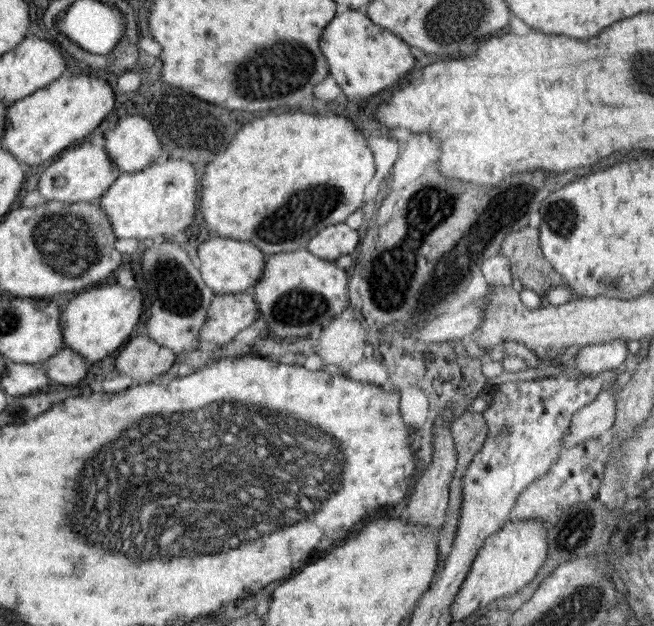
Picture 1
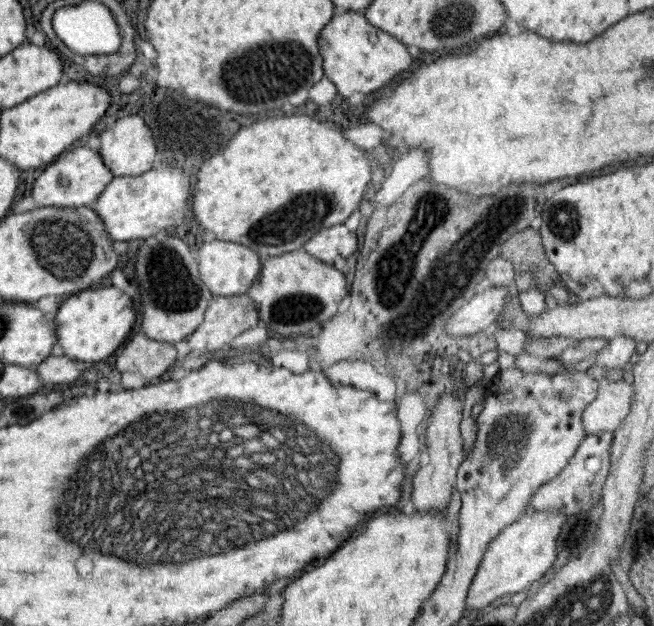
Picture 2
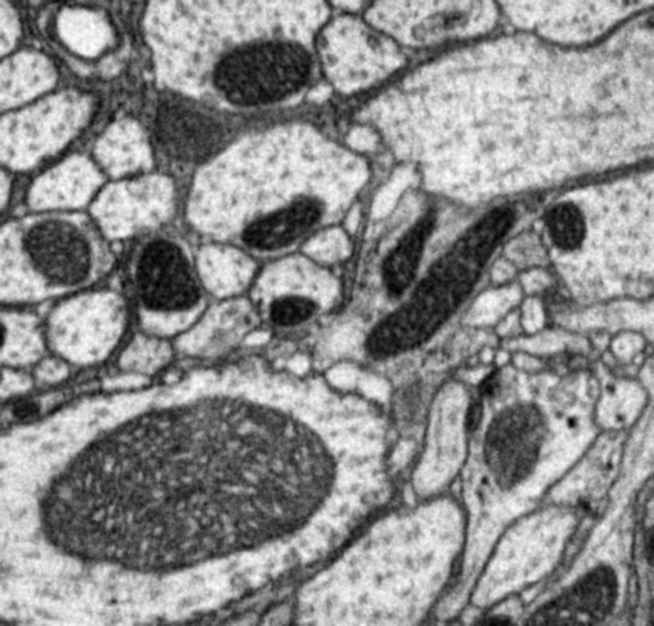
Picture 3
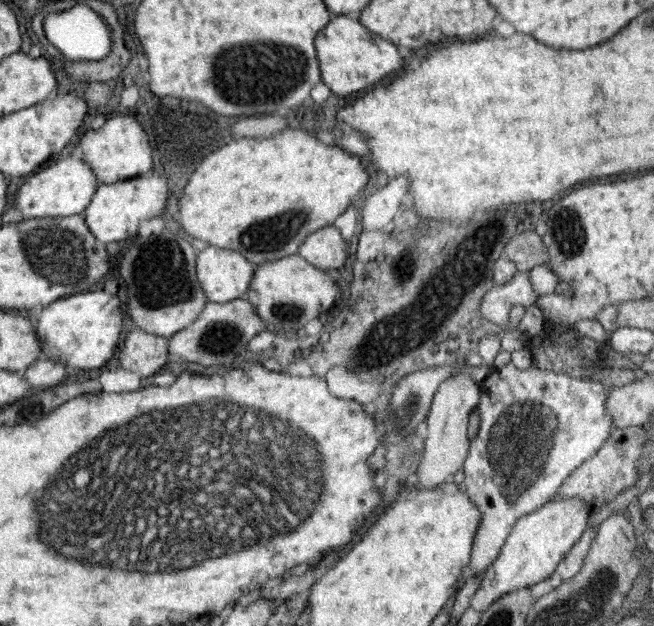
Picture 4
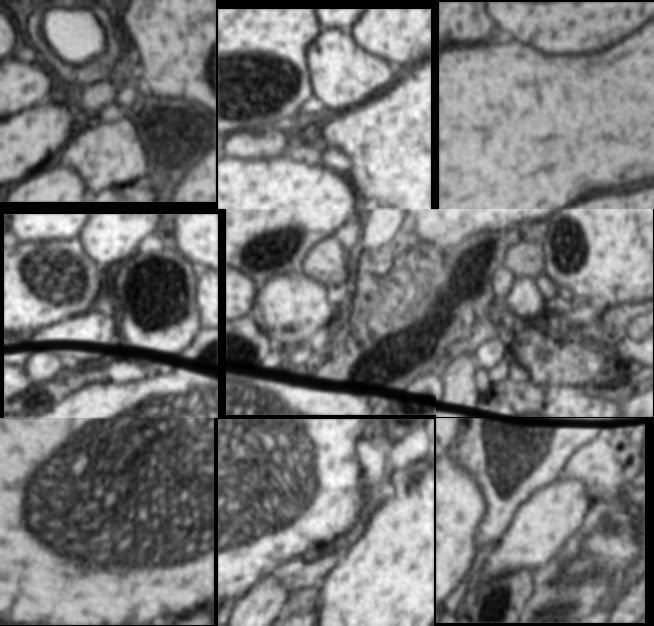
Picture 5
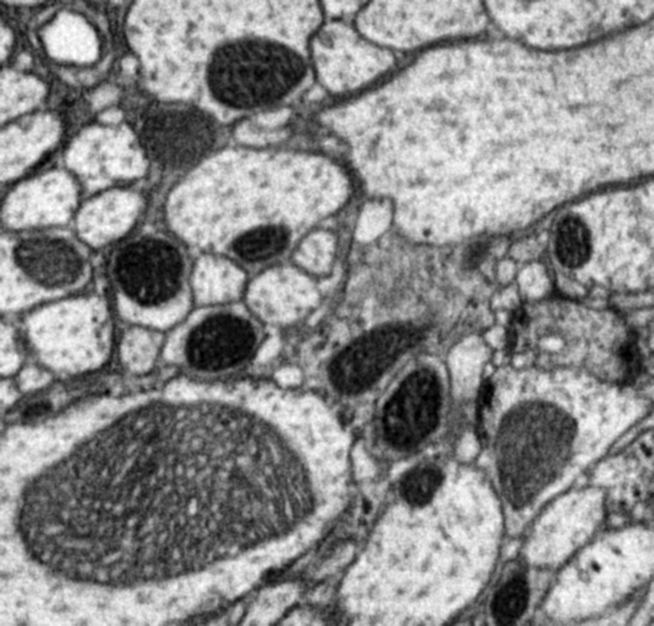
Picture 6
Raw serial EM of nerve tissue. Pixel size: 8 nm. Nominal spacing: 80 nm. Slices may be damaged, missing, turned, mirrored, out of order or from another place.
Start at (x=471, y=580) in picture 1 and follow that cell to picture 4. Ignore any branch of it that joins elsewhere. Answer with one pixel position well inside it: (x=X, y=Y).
(x=538, y=542)

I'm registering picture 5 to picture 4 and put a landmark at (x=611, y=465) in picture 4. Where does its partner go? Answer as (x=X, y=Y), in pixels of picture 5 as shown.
(x=602, y=451)

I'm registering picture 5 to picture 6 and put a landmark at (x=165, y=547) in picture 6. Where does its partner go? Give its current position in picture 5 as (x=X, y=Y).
(x=161, y=536)

